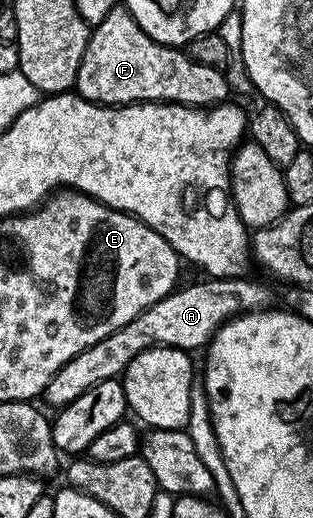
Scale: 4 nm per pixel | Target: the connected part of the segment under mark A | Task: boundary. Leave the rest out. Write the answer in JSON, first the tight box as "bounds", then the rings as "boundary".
{"bounds":[43,277,273,408],"boundary":[[[251,277],[238,278],[209,278],[204,282],[192,282],[189,286],[181,285],[162,300],[150,304],[130,324],[118,328],[110,336],[98,340],[90,348],[78,352],[57,374],[44,389],[43,401],[48,401],[55,408],[68,406],[82,392],[94,388],[102,380],[120,378],[124,369],[142,352],[155,346],[169,346],[179,350],[196,352],[196,349],[207,347],[212,338],[222,328],[224,322],[235,318],[237,314],[249,314],[255,310],[266,310],[273,305],[272,290],[260,282],[251,282]]]}

